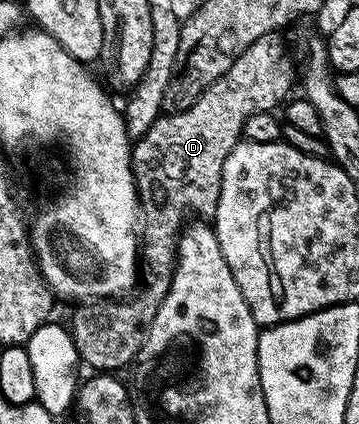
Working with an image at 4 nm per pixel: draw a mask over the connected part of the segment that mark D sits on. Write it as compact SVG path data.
M280 34L264 35L254 41L246 51L235 61L235 65L231 65L231 69L227 69L227 73L223 73L223 77L219 77L219 81L215 81L209 86L205 92L199 97L199 101L195 101L195 105L191 105L182 111L162 114L160 119L155 121L155 125L151 125L151 129L147 129L147 133L141 136L132 144L133 152L133 183L137 187L137 202L139 204L139 215L143 220L143 242L139 247L139 275L142 280L145 279L149 283L153 283L153 295L137 295L130 294L128 297L118 297L115 299L98 299L96 301L85 301L80 304L81 307L73 315L73 325L71 324L71 332L77 350L78 357L82 364L85 363L97 373L117 373L120 367L128 368L134 362L139 353L139 349L143 345L143 341L147 337L147 333L151 329L151 321L155 321L155 313L157 307L163 305L163 297L167 297L169 286L173 280L173 268L177 266L177 241L183 230L183 224L190 217L212 217L217 211L217 202L219 201L219 189L221 188L221 178L223 177L223 161L227 161L227 157L231 153L231 149L235 149L235 145L242 142L245 122L247 117L251 117L260 111L276 112L290 98L293 83L295 87L295 67L293 71L293 59L289 56L289 51L285 48L285 43L281 40Z

